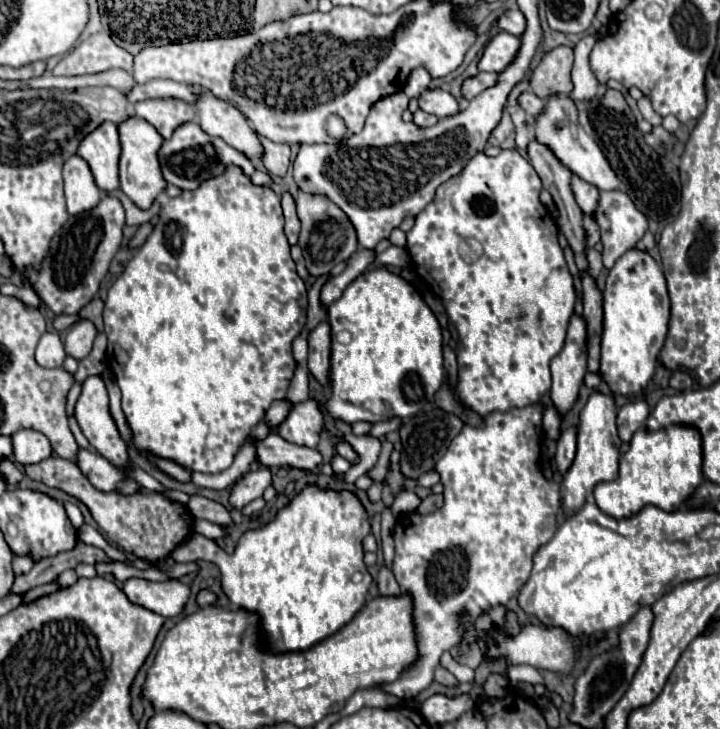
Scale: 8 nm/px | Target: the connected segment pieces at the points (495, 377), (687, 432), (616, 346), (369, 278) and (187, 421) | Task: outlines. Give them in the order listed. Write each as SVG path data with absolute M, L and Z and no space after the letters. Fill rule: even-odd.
M503 149L497 157L487 157L485 153L477 153L465 169L445 181L439 189L435 199L419 213L415 219L413 229L407 233L407 253L413 259L415 271L429 283L429 287L441 297L443 307L449 317L449 329L457 331L457 361L459 361L459 383L455 387L455 397L459 397L461 405L467 405L467 409L479 413L481 417L487 417L493 411L509 411L515 407L527 407L543 399L543 395L551 387L551 375L549 375L549 363L551 359L563 349L563 341L567 335L567 325L569 319L573 317L575 309L575 287L573 287L573 277L569 273L569 267L563 257L563 249L557 239L557 223L549 215L549 211L541 205L539 201L539 191L541 191L541 179L535 173L533 165L521 157L517 149Z
M669 425L659 433L639 429L629 443L629 451L619 459L619 477L595 485L597 507L617 519L631 517L645 505L655 505L663 511L675 511L703 481L701 473L703 449L699 433L687 425Z
M637 247L629 249L609 271L603 289L601 377L613 393L639 395L655 373L655 359L663 347L669 323L669 297L661 265Z
M385 267L369 269L347 285L341 299L329 305L331 325L331 399L327 403L329 413L335 419L357 423L387 421L393 415L409 417L415 415L427 401L435 397L443 383L443 335L442 329L425 305L421 295L401 275L391 273ZM341 331L351 333L347 345L337 341Z
M227 165L223 175L201 181L193 191L181 191L179 197L169 199L159 209L159 219L153 225L151 235L141 245L141 249L127 263L121 277L111 285L103 310L104 332L107 333L108 346L106 363L113 371L121 393L123 393L123 413L133 431L135 449L145 449L157 457L173 459L191 471L219 473L225 471L235 453L241 449L243 441L249 437L251 427L261 423L265 411L275 399L285 399L289 381L295 371L295 359L291 353L291 343L305 325L307 311L307 289L303 279L295 271L295 263L289 255L289 243L283 233L283 213L279 195L261 185L253 185L251 177L243 173L237 165Z

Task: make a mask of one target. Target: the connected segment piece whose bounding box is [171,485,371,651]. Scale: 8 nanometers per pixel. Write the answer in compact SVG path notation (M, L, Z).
M305 485L283 509L277 511L271 523L243 533L233 555L227 555L213 539L191 533L183 545L175 547L171 559L177 563L191 563L199 559L209 561L209 557L213 557L211 563L219 565L223 571L221 583L229 601L247 611L259 613L263 635L265 641L269 641L271 651L303 651L339 631L367 601L371 575L363 563L363 539L369 533L371 519L353 491Z

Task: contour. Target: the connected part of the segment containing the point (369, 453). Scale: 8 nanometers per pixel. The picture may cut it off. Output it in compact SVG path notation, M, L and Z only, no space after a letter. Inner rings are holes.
M353 433L345 435L345 441L359 455L359 461L353 463L351 469L345 473L345 481L353 483L377 465L377 457L379 457L379 451L381 451L381 441L377 437L371 437L371 435L353 435Z

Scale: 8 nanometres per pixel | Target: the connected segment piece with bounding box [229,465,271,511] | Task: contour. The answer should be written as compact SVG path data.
M259 467L257 471L251 471L247 473L245 477L241 477L233 489L231 489L231 495L229 495L229 503L233 509L237 511L243 511L245 505L249 505L253 499L257 497L263 497L263 491L265 487L271 485L271 473L267 467Z

